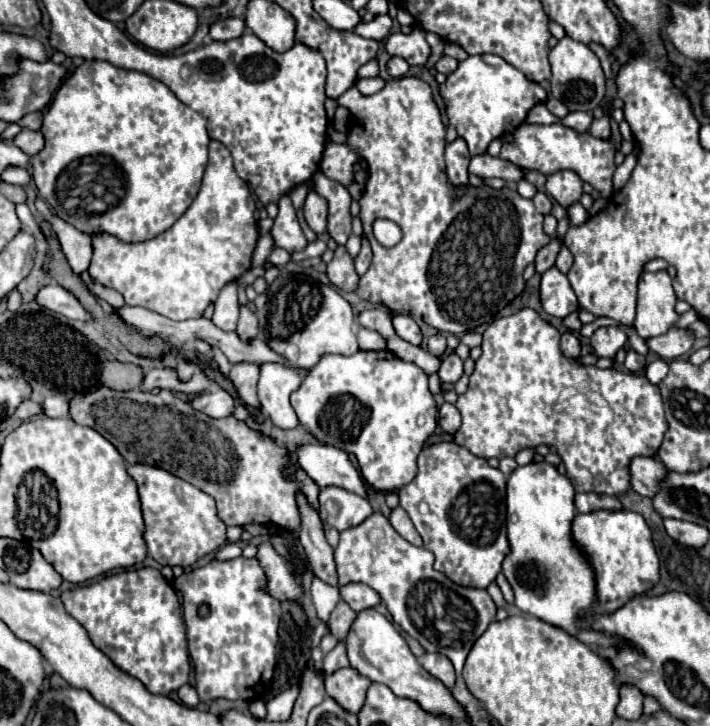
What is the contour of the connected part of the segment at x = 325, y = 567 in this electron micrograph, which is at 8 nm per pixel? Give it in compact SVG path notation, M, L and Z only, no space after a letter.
M297 494L297 502L301 510L301 532L297 536L307 552L313 574L327 584L337 586L339 576L335 566L335 548L325 540L323 522L319 520L319 514L311 506L307 506L303 494Z

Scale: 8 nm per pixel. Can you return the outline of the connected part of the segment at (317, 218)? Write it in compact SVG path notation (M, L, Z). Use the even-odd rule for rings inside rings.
M309 194L303 204L303 218L317 234L327 230L327 202L319 194Z

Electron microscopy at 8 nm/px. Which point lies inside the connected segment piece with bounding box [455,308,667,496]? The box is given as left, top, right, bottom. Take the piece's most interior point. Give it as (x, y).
(523, 393)

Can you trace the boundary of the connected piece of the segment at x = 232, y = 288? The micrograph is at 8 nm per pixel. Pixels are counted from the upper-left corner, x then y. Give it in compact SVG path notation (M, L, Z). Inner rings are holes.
M229 282L217 302L215 302L215 314L213 314L213 324L221 330L235 330L237 320L239 320L239 298L237 298L237 284Z

